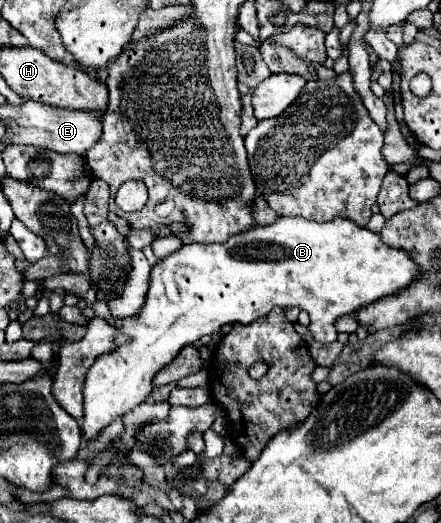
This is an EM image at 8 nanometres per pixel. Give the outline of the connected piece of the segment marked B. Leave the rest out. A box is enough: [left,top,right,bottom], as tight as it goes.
[81,216,423,438]

